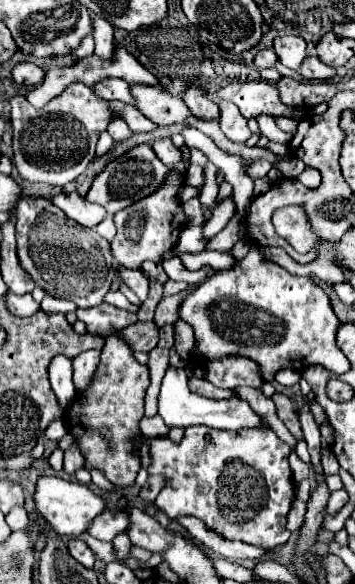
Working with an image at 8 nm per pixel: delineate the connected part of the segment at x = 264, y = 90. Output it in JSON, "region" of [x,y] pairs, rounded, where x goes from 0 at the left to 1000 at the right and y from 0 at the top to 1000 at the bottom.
{"region":[[[707,139],[707,142],[656,142],[606,159],[606,170],[639,170],[662,176],[690,204],[713,204],[730,197],[803,197],[854,204],[865,190],[837,183],[808,183],[792,176],[780,146],[763,146],[752,139]]]}

